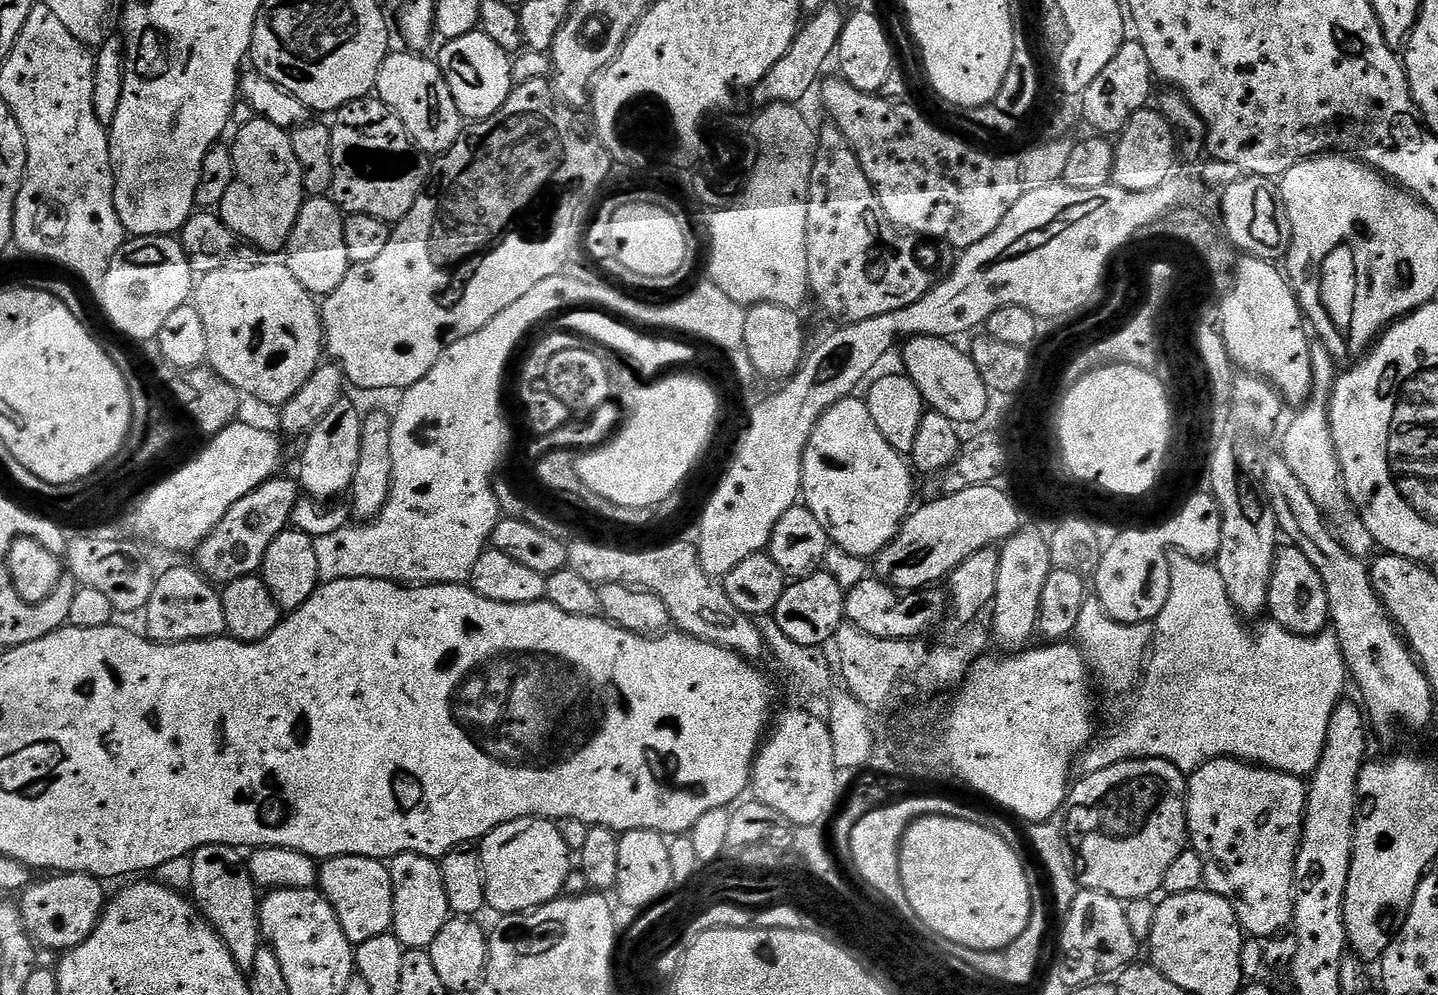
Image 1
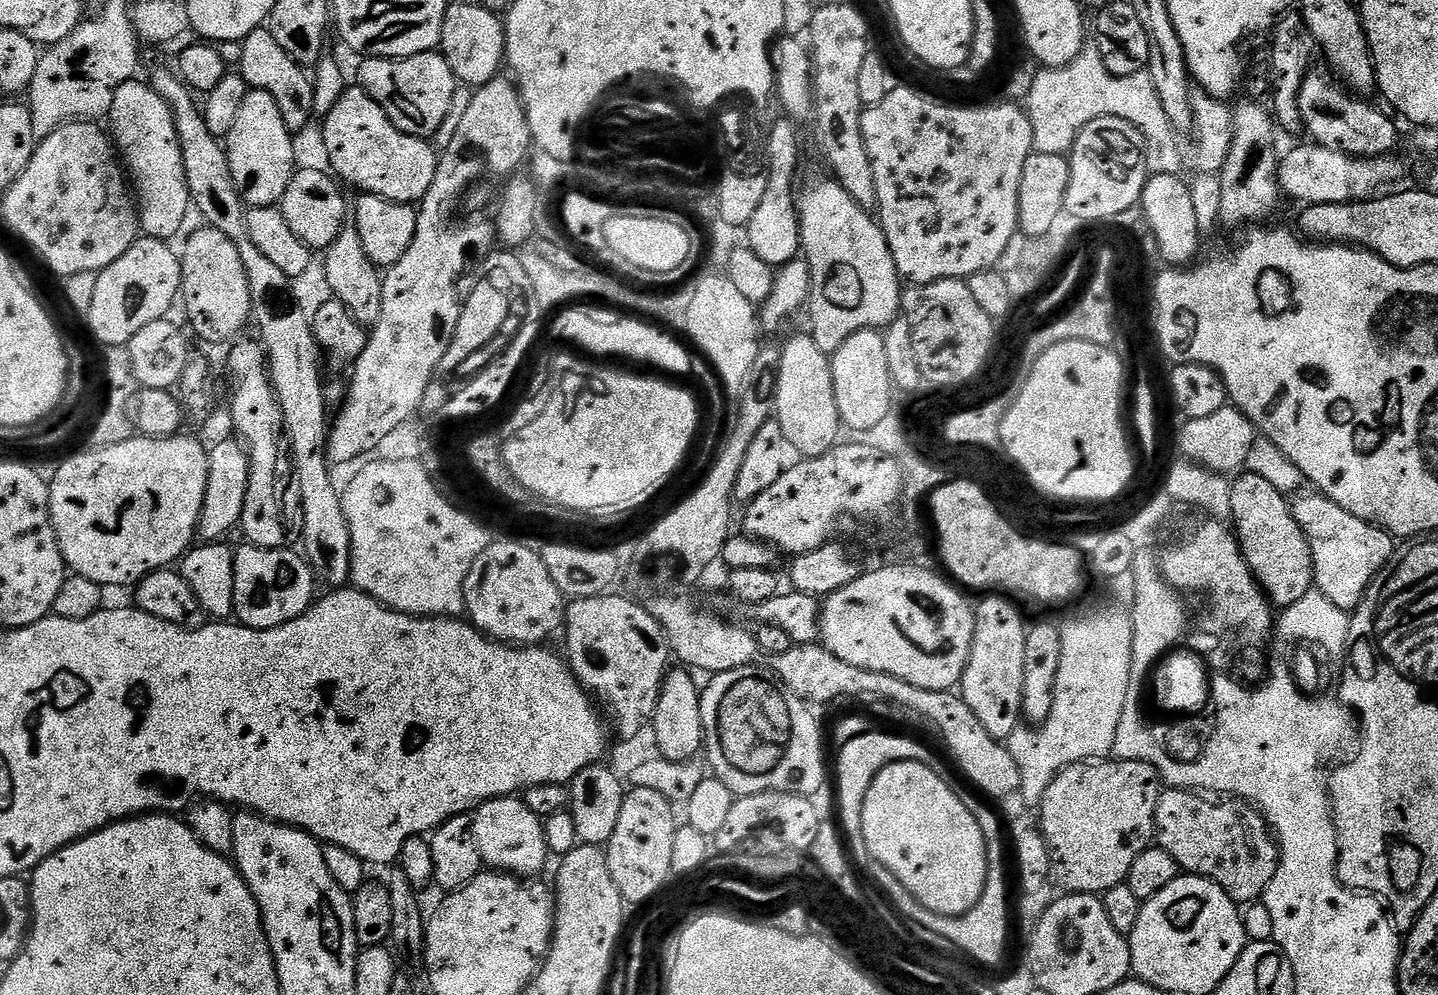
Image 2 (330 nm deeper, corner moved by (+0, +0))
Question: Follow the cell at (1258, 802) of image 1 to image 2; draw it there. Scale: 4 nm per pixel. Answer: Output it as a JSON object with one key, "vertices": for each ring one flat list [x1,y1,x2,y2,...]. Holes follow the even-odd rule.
{"vertices":[[1168,788,1161,791,1156,807,1156,839,1155,843,1185,873,1213,880,1237,906,1249,906,1257,903,1263,897,1266,886,1270,886,1270,878,1280,865,1280,850,1276,846,1273,833,1270,831,1264,817,1256,811,1253,805,1239,799,1225,799,1225,804,1215,804,1215,799,1186,788]]}

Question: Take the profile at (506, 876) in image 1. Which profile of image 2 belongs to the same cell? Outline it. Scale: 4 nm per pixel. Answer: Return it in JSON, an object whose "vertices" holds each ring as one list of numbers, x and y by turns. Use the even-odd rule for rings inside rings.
{"vertices":[[500,796,480,805,472,816,474,842,478,842,480,859,489,869,506,872,521,878,532,878,550,860,547,838,544,837,545,821,516,796]]}

